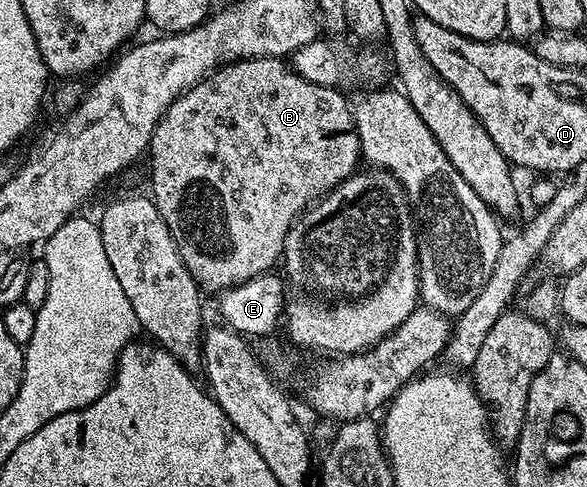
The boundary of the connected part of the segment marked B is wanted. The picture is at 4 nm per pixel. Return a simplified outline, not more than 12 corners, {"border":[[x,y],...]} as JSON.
{"border":[[272,56],[176,98],[150,188],[203,293],[354,175],[349,99]]}

